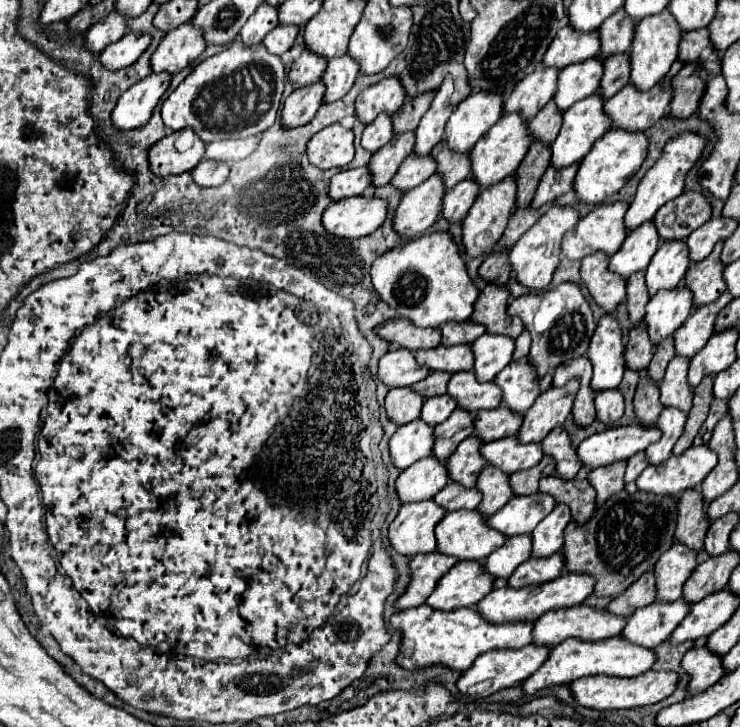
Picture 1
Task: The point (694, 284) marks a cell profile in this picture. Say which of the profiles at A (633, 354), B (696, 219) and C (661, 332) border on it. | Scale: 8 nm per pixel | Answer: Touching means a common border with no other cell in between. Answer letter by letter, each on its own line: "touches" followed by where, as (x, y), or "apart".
A: apart
B: apart
C: touches (690, 292)

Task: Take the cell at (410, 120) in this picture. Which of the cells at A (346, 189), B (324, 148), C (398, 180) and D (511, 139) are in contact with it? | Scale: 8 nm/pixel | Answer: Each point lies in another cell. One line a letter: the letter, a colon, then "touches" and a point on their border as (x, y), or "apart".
A: apart
B: apart
C: apart
D: apart

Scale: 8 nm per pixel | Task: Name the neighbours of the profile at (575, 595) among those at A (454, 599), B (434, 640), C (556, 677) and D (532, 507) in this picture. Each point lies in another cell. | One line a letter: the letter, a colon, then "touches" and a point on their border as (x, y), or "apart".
A: touches (482, 597)
B: touches (500, 623)
C: apart
D: apart

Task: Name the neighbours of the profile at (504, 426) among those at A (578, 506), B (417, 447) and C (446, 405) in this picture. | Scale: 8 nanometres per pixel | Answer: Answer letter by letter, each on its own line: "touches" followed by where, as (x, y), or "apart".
A: apart
B: apart
C: apart

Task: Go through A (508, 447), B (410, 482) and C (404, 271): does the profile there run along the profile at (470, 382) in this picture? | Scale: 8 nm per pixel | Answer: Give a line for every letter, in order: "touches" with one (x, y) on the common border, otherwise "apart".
A: apart
B: apart
C: apart

